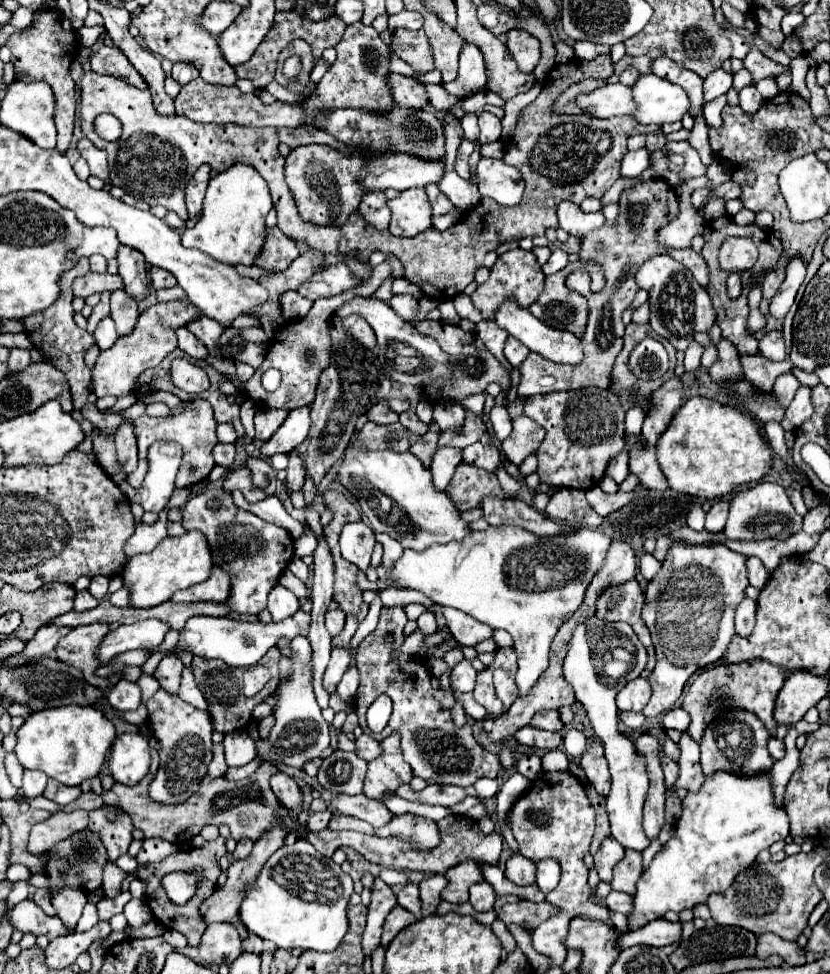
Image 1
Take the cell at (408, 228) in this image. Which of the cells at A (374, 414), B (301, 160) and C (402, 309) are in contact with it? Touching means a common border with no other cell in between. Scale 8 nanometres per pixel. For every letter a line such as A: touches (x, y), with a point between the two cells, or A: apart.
A: apart
B: touches (412, 188)
C: apart

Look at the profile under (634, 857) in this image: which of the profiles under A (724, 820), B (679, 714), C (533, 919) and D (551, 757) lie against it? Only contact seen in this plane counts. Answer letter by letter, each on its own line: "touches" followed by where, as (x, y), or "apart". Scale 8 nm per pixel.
A: touches (636, 882)
B: apart
C: apart
D: apart

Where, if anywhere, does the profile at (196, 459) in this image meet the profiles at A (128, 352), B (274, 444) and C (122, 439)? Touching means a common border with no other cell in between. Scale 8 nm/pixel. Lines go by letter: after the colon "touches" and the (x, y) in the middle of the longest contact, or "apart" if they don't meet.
A: apart
B: apart
C: touches (136, 449)

